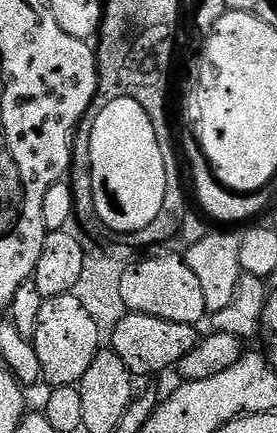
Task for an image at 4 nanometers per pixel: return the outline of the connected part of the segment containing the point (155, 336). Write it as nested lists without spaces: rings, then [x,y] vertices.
[[[128,312],[122,318],[115,329],[109,333],[110,351],[125,362],[125,366],[131,371],[132,377],[155,376],[166,368],[174,369],[193,346],[197,346],[201,339],[200,329],[194,324],[182,324],[181,322],[169,322],[161,318],[153,318],[149,314],[140,312]]]

